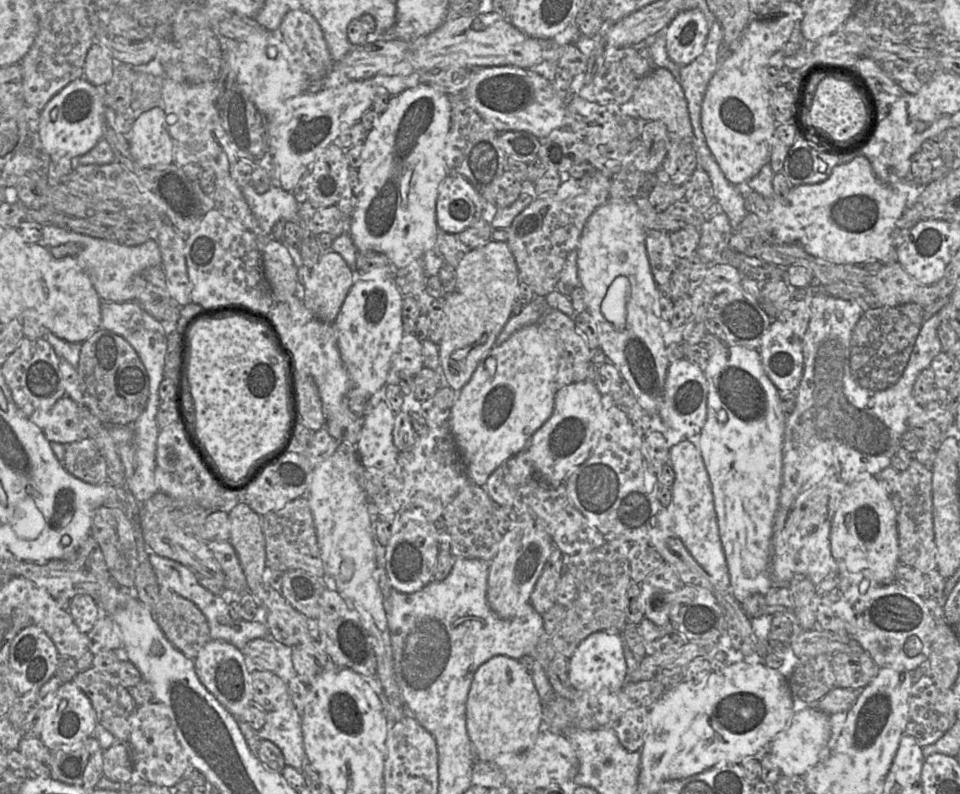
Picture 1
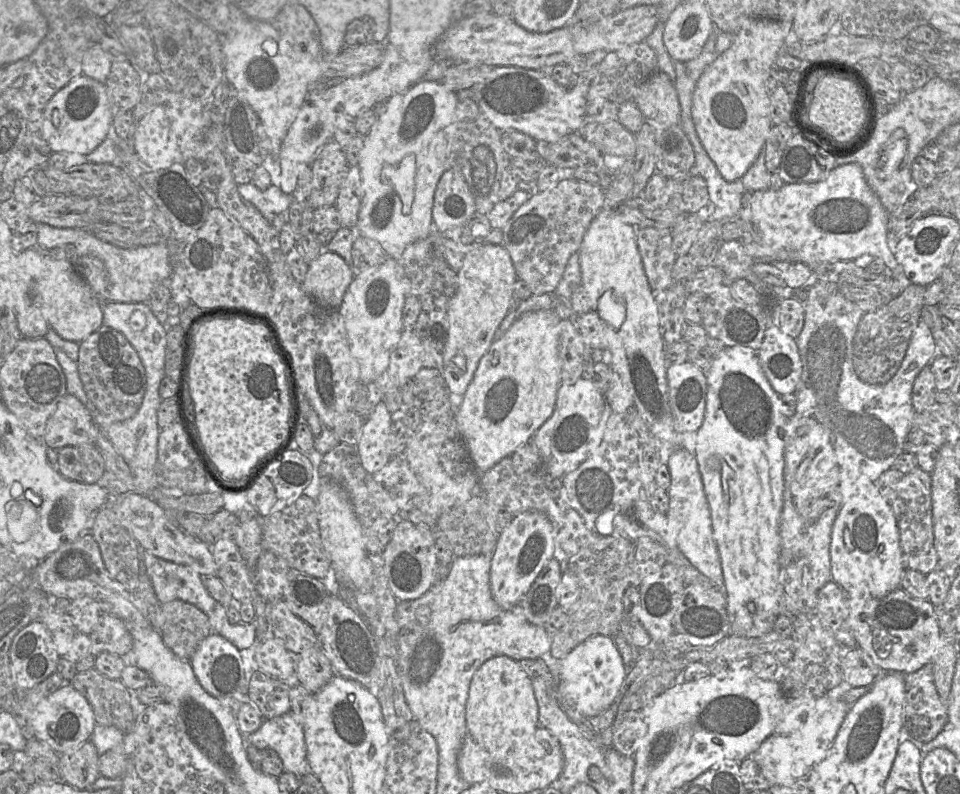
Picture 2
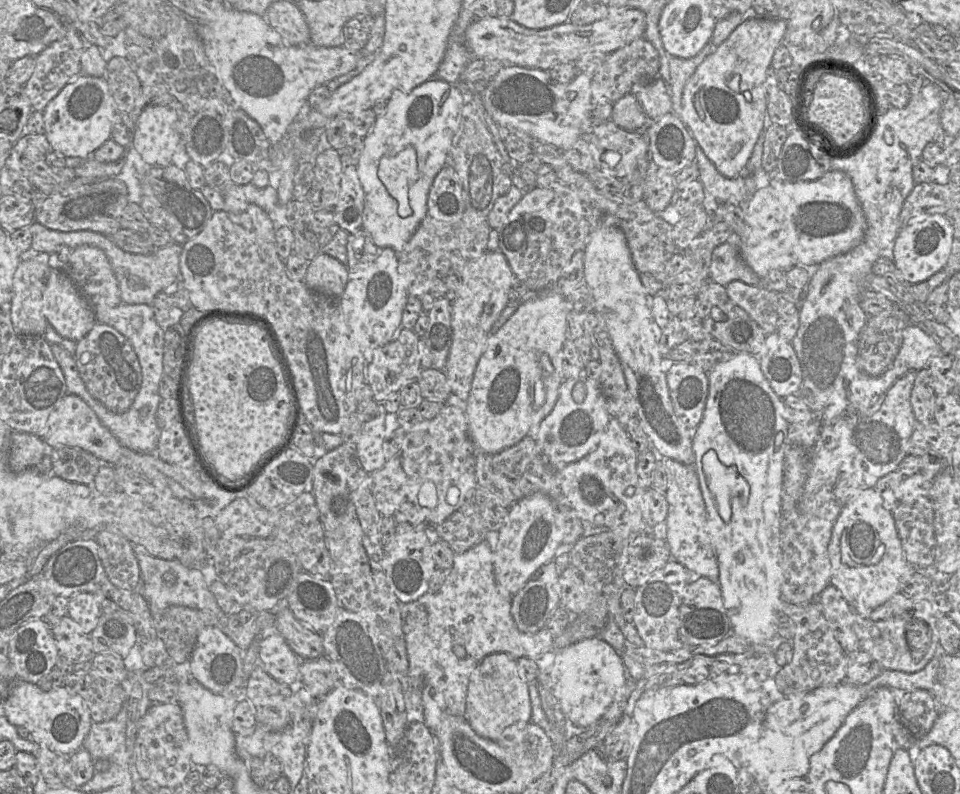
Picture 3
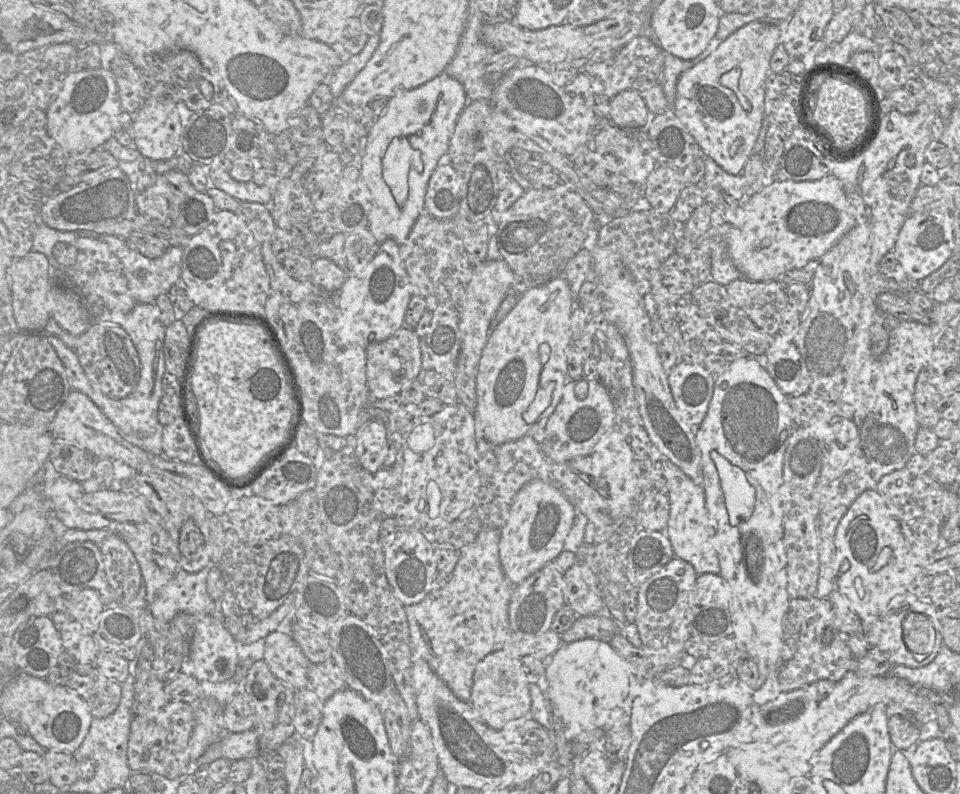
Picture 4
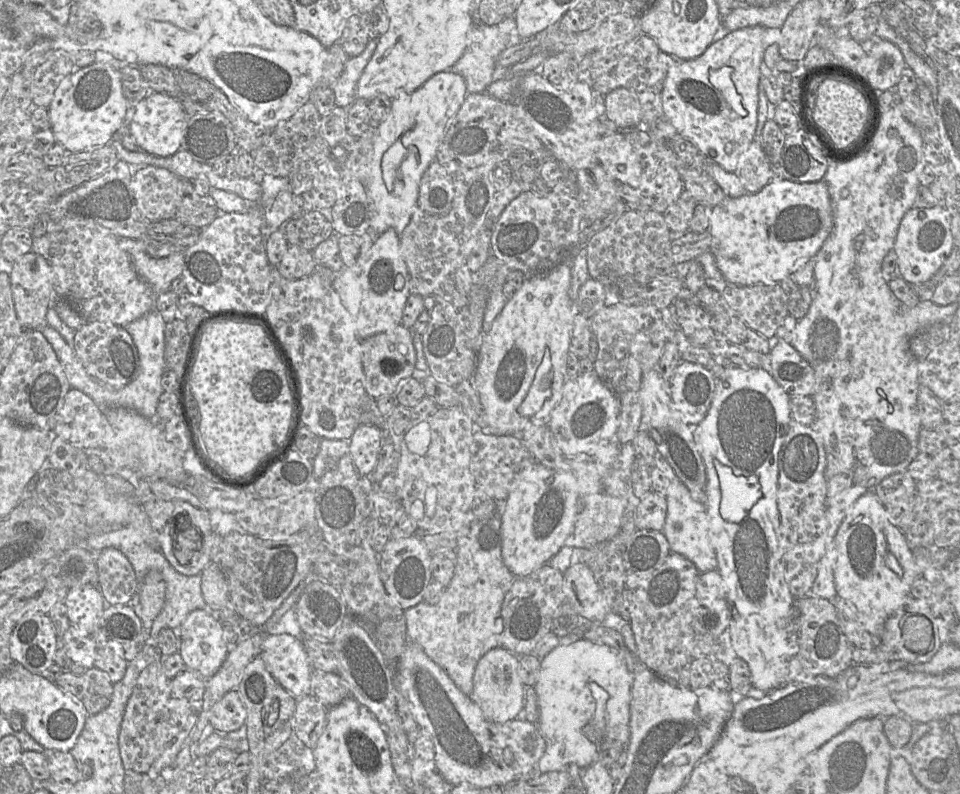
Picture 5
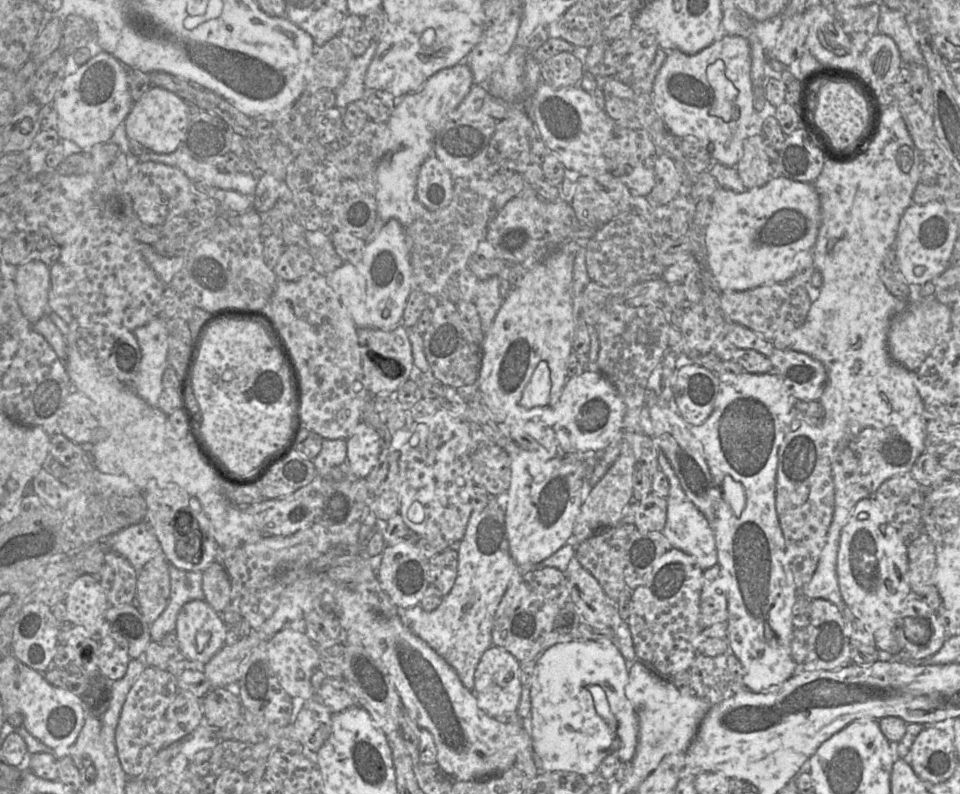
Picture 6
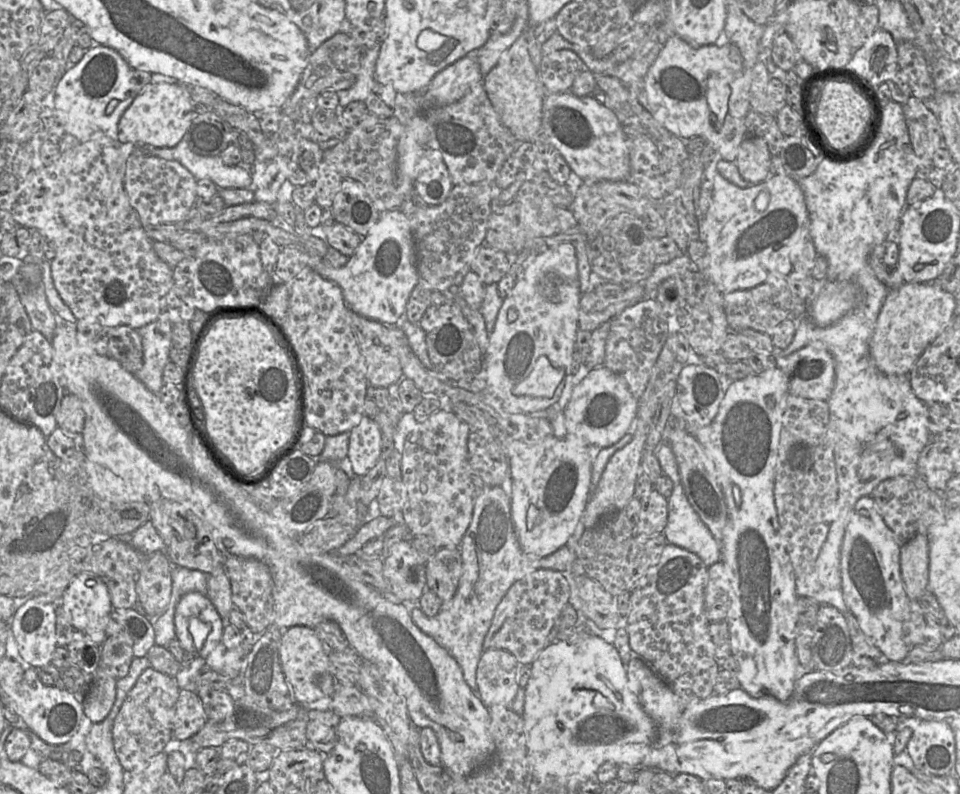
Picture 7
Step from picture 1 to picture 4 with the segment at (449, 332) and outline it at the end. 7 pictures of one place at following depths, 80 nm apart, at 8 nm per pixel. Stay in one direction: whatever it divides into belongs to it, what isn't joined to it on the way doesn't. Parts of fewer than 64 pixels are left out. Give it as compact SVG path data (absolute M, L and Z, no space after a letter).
M503 259L488 260L473 267L470 281L465 285L462 302L459 306L459 331L461 335L460 353L453 380L458 402L474 413L476 408L476 375L483 347L488 338L488 329L507 290L514 280L515 273Z

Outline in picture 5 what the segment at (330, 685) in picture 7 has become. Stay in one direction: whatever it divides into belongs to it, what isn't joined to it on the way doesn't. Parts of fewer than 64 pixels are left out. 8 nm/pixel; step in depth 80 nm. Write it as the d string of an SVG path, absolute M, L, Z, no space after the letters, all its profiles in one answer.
M266 635L260 657L274 679L292 696L301 698L311 694L313 668L302 638Z

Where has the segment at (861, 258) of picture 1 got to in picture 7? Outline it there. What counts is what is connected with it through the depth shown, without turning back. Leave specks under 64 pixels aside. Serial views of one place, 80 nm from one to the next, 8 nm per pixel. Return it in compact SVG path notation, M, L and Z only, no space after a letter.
M717 155L704 168L704 180L713 185L712 204L703 218L703 241L708 253L708 276L726 294L754 288L769 279L788 280L810 239L810 219L798 181L788 175L770 175L764 182L739 188L717 171Z

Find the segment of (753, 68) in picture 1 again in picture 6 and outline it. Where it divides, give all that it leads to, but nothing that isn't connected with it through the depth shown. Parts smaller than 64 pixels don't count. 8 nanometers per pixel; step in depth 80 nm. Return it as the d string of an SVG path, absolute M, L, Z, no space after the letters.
M726 35L695 55L678 50L667 51L667 58L660 68L651 92L657 114L668 130L677 138L698 140L710 153L714 162L728 167L738 164L745 141L753 134L755 95L751 74L751 50L747 39Z

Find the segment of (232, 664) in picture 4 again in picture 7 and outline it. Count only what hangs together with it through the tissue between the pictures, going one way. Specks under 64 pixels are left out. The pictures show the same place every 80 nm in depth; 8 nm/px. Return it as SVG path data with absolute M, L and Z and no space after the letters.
M190 592L179 601L174 617L176 638L182 648L206 659L221 643L225 620L206 594Z

